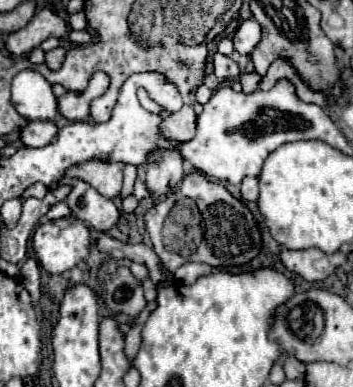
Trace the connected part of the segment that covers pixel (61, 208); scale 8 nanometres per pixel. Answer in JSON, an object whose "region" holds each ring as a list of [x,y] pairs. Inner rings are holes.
{"region":[[[56,203],[56,205],[40,219],[40,223],[52,221],[52,219],[60,219],[60,217],[70,217],[70,215],[72,215],[72,213],[70,213],[70,209],[68,209],[66,203]]]}

